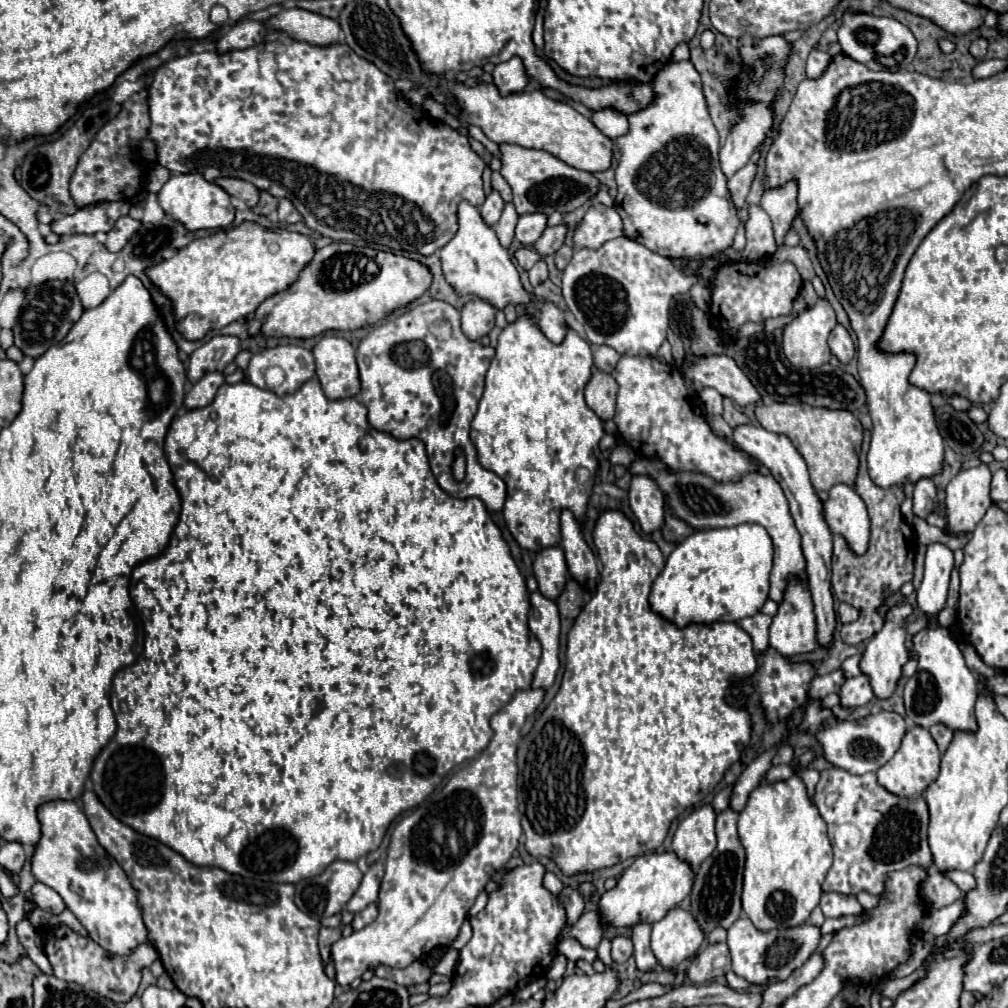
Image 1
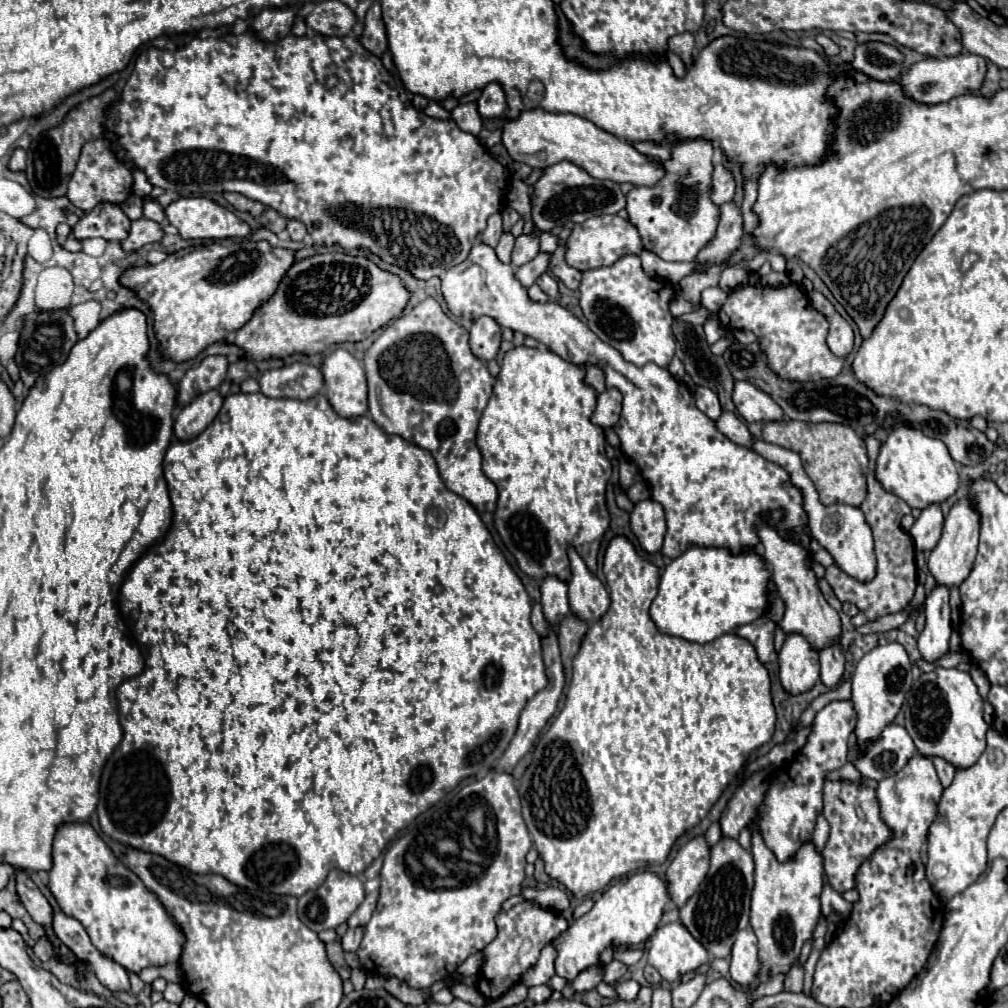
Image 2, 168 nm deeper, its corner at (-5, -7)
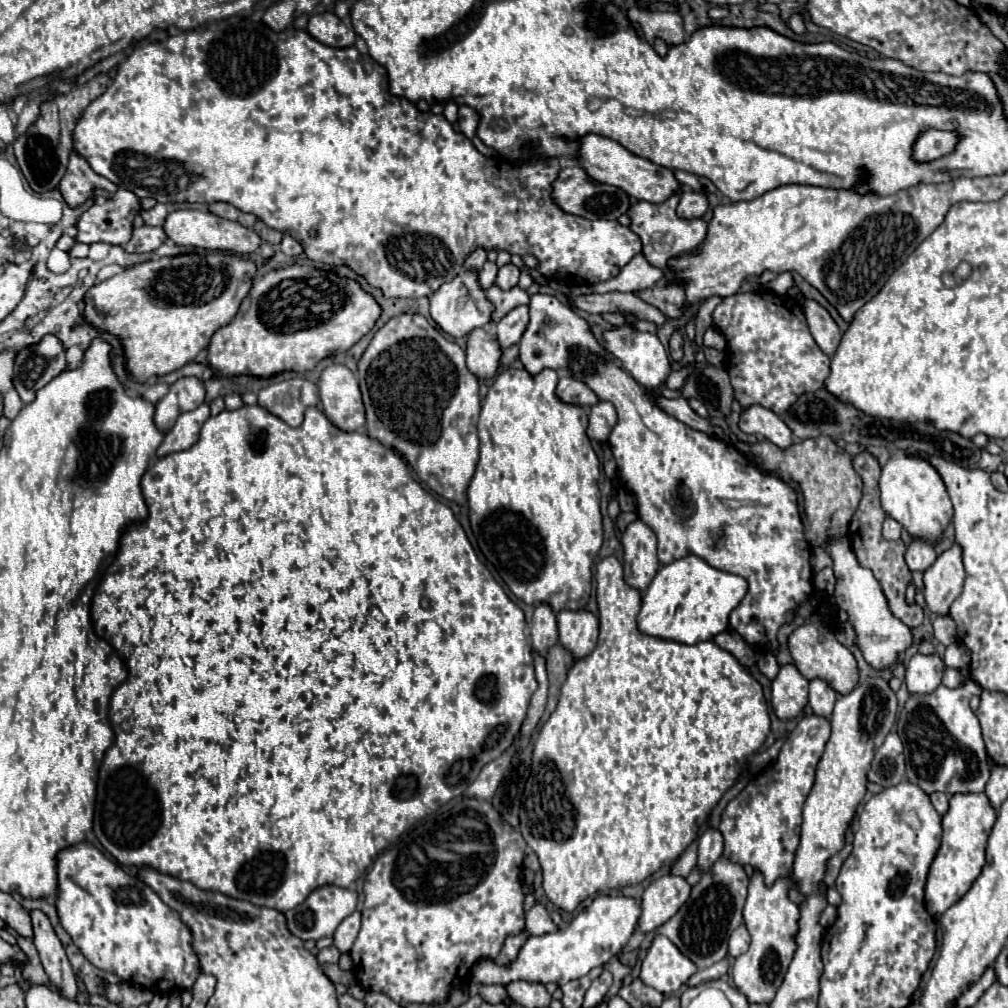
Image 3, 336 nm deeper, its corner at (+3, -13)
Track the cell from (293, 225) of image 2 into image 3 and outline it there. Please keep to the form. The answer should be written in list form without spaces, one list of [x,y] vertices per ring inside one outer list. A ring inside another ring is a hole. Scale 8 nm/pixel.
[[[283,234],[283,240],[281,240],[281,244],[279,244],[279,250],[281,250],[283,254],[287,254],[287,256],[299,256],[299,254],[303,252],[301,244],[299,244],[295,238],[291,238],[289,234]]]

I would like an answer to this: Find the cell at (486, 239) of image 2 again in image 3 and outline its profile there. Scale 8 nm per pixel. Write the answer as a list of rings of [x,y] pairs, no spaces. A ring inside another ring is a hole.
[[[477,248],[477,250],[473,250],[473,252],[469,254],[469,258],[465,260],[465,266],[467,266],[467,268],[481,270],[481,266],[483,266],[485,260],[487,260],[487,250],[485,250],[485,248]]]

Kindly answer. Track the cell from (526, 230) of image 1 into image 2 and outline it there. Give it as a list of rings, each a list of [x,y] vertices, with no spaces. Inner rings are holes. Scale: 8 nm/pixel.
[[[521,234],[515,240],[515,248],[513,248],[513,254],[511,254],[511,264],[513,266],[523,266],[529,260],[533,260],[537,254],[539,254],[539,234],[533,234],[533,236]]]

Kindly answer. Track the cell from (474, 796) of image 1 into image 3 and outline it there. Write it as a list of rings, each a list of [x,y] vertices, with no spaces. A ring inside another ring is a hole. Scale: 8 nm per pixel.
[[[465,794],[419,820],[377,856],[365,878],[361,930],[349,952],[357,982],[365,990],[389,994],[401,1006],[409,1002],[443,1002],[453,986],[469,982],[473,962],[495,958],[505,938],[525,928],[525,896],[521,890],[525,852],[523,836],[487,800]]]

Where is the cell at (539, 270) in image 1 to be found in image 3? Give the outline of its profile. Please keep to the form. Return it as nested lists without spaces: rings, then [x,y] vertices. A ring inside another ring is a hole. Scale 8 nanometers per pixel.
[[[517,306],[509,314],[505,314],[497,324],[497,340],[501,350],[519,344],[523,332],[527,330],[529,324],[529,306]]]

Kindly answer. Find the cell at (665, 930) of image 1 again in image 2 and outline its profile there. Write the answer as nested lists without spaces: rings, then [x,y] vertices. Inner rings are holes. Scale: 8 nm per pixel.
[[[681,922],[657,928],[657,932],[651,936],[647,956],[649,964],[657,968],[667,982],[679,982],[683,974],[697,970],[711,958]]]

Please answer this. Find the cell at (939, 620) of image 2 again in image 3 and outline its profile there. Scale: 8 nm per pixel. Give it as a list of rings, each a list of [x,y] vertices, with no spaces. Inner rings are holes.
[[[937,652],[933,654],[913,654],[905,664],[905,682],[911,694],[927,694],[941,684],[945,664]]]

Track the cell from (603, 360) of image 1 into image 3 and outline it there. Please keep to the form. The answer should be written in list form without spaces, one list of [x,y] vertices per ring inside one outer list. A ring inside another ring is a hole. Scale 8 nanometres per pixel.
[[[561,376],[557,386],[557,396],[567,404],[577,404],[577,406],[593,406],[599,402],[595,392],[587,384],[571,376]]]

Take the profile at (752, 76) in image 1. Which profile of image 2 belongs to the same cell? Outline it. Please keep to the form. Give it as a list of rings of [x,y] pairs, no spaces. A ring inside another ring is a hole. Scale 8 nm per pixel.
[[[719,164],[713,168],[713,180],[711,180],[711,200],[713,204],[721,206],[725,202],[731,202],[735,194],[735,180],[733,174],[725,168],[725,164]]]

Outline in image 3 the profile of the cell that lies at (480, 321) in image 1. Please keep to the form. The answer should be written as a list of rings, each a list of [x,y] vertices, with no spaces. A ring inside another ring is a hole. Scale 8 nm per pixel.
[[[475,328],[467,336],[467,368],[477,378],[491,378],[499,368],[501,348],[497,344],[497,338],[493,330],[487,328]]]

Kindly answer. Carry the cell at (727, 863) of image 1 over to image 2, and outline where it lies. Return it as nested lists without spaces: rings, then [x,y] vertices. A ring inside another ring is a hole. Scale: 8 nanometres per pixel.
[[[721,838],[711,848],[709,872],[699,890],[679,908],[681,924],[699,940],[715,958],[727,958],[735,942],[735,932],[749,924],[749,902],[753,890],[753,856],[739,846],[737,840]]]

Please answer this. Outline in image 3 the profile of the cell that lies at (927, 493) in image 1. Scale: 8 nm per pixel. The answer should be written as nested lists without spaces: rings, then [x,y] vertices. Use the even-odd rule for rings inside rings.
[[[913,538],[905,550],[905,562],[911,572],[915,572],[915,570],[925,572],[933,564],[933,558],[937,558],[935,546],[921,538]]]

